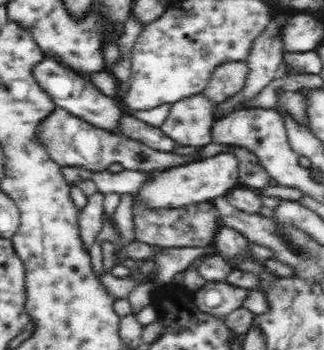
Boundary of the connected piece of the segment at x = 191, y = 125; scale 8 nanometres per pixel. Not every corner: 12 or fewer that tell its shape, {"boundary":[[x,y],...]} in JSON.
{"boundary":[[204,92],[172,103],[161,130],[178,145],[213,139]]}

